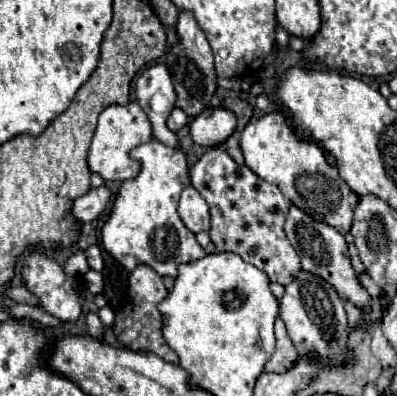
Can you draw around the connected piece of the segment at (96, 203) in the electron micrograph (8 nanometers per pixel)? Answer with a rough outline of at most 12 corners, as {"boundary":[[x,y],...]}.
{"boundary":[[90,189],[74,203],[76,219],[94,221],[106,209],[112,191]]}

